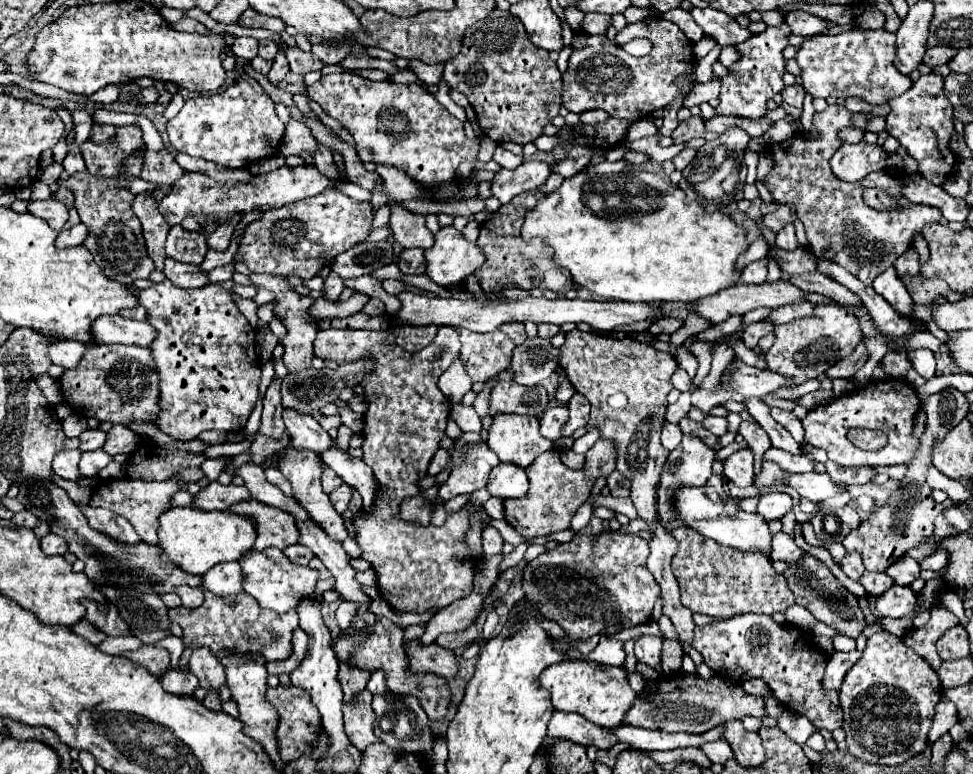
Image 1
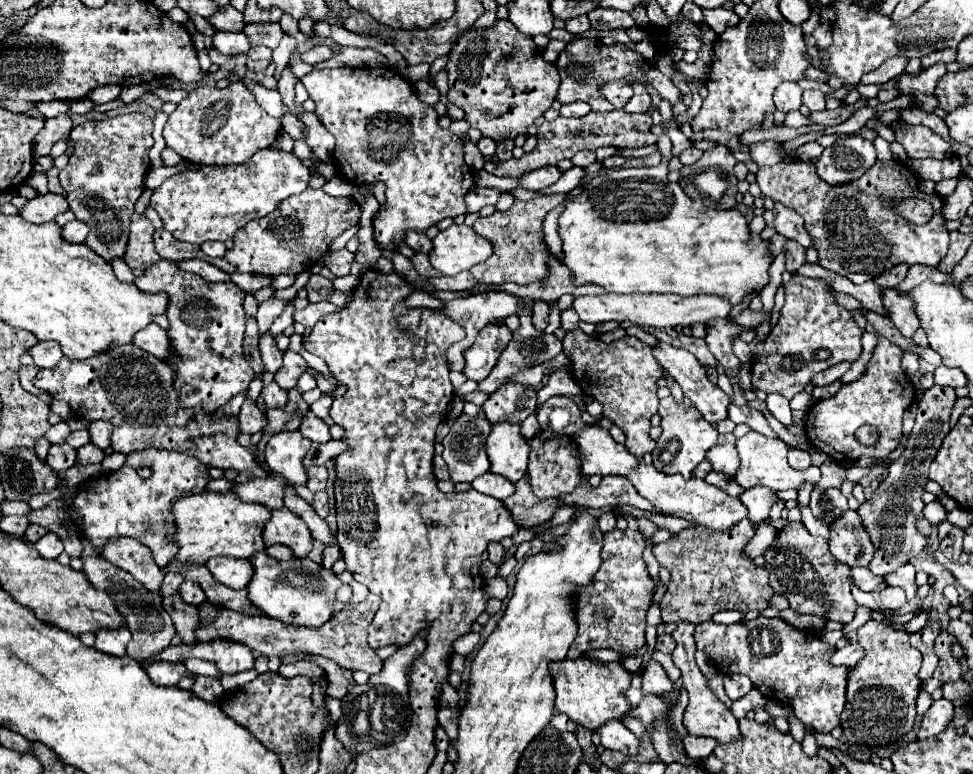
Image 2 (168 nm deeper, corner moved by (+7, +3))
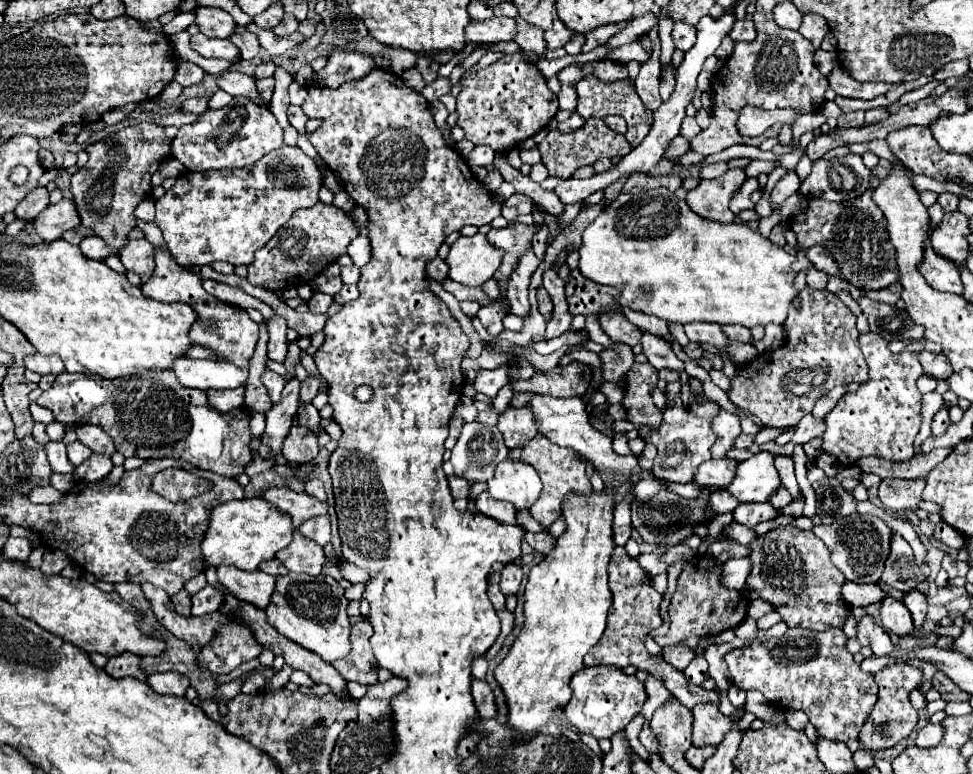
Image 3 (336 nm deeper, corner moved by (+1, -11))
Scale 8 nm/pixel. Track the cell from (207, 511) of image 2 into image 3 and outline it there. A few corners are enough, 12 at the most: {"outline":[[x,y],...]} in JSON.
{"outline":[[262,496],[216,506],[208,566],[258,570],[292,542],[292,518]]}

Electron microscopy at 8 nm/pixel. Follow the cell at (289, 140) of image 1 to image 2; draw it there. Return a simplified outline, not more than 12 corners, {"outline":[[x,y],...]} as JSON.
{"outline":[[248,78],[250,90],[272,118],[282,120],[286,108],[278,90]]}

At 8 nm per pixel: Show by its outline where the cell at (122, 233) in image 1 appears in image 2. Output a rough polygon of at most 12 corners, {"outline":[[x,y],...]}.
{"outline":[[144,114],[88,120],[60,172],[86,244],[124,258],[154,144]]}

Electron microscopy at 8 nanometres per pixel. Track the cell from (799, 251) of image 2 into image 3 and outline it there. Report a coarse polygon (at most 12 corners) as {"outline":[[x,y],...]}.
{"outline":[[816,268],[808,270],[808,286],[824,290],[828,276]]}

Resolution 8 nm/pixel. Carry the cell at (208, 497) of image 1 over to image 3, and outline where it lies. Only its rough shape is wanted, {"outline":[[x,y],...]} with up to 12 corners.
{"outline":[[288,486],[270,488],[264,498],[292,516],[298,528],[326,514],[326,502]]}

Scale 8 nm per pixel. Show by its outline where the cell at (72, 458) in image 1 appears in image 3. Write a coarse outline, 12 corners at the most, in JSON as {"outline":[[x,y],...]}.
{"outline":[[48,442],[48,462],[54,472],[74,472],[62,442]]}

